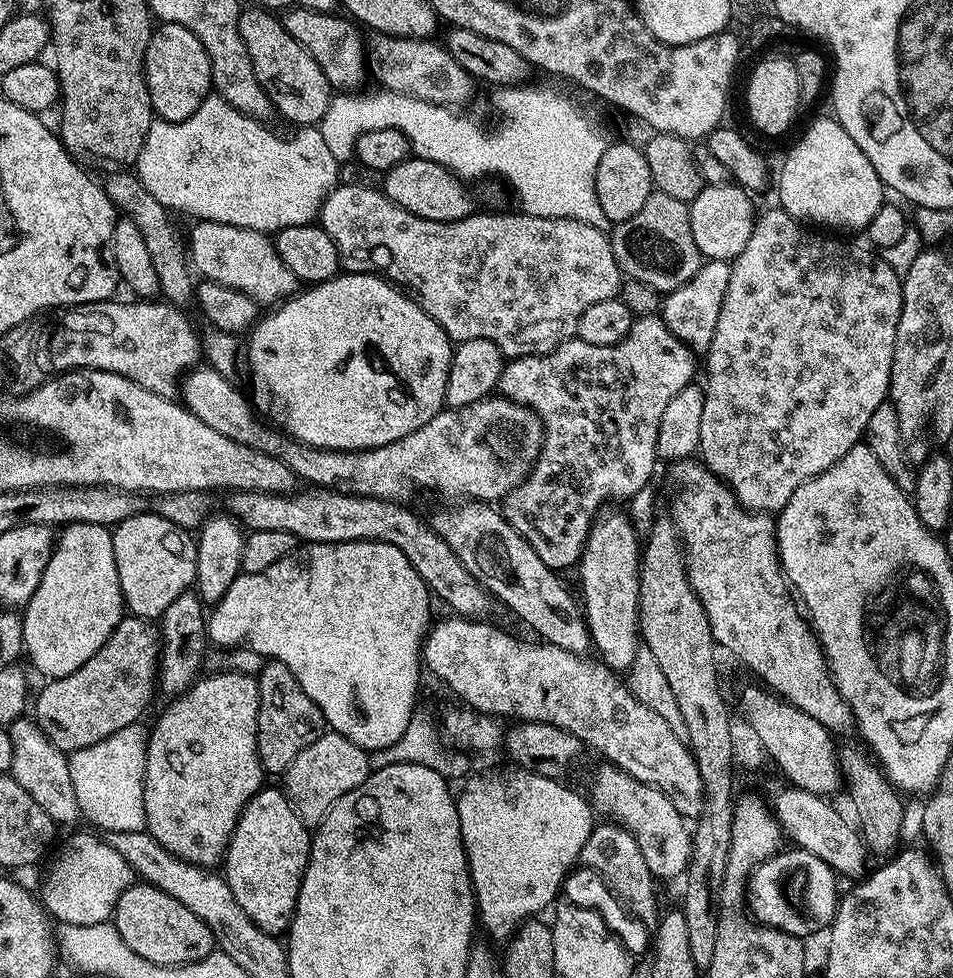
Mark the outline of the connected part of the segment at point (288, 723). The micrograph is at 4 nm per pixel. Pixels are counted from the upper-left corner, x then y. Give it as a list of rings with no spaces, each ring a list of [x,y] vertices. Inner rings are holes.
[[[269,659],[261,666],[260,672],[256,676],[258,686],[258,718],[256,719],[256,749],[260,764],[265,773],[282,774],[290,766],[290,762],[310,742],[314,742],[318,737],[323,736],[326,731],[324,715],[318,706],[302,690],[298,678],[290,674],[290,666],[282,662]]]

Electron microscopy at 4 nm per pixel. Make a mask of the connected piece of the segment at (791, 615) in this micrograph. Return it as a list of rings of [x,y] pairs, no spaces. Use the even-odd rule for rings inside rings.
[[[687,458],[677,460],[671,465],[671,468],[672,480],[676,483],[676,513],[674,513],[676,529],[680,532],[680,538],[684,542],[684,555],[688,562],[690,586],[694,586],[694,594],[698,594],[698,598],[702,602],[702,610],[706,610],[706,618],[710,622],[713,640],[716,641],[723,651],[725,648],[726,651],[733,652],[742,663],[748,664],[749,670],[757,676],[753,676],[757,681],[763,682],[777,696],[784,697],[798,710],[810,714],[810,718],[822,722],[822,726],[828,729],[829,732],[840,737],[846,735],[850,730],[853,731],[856,728],[856,719],[852,716],[850,706],[844,701],[842,694],[836,688],[836,683],[832,680],[832,673],[828,670],[828,659],[824,657],[824,652],[820,648],[820,642],[817,640],[816,634],[812,631],[807,619],[802,615],[801,609],[798,607],[797,601],[789,589],[788,581],[784,578],[784,572],[780,569],[780,555],[776,549],[775,519],[767,512],[743,508],[736,500],[735,494],[729,490],[728,485],[718,479],[709,468],[704,467],[699,459]]]

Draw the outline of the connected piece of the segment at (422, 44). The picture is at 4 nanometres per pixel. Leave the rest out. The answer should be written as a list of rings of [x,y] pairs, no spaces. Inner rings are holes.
[[[373,35],[366,44],[366,60],[370,72],[376,75],[381,89],[396,93],[397,96],[409,96],[427,104],[460,106],[472,96],[474,81],[472,75],[448,53],[435,39],[419,40],[401,36]]]

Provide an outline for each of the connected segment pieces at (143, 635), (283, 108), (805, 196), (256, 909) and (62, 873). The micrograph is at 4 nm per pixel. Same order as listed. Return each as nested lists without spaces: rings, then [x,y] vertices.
[[[125,615],[94,658],[86,658],[86,662],[78,666],[74,674],[66,674],[66,678],[48,680],[37,696],[35,693],[34,719],[58,751],[71,754],[86,746],[94,746],[94,742],[102,742],[102,738],[110,738],[110,734],[118,734],[118,730],[141,719],[140,715],[152,700],[152,688],[154,692],[158,684],[161,643],[160,629],[153,621],[144,620],[141,616]]]
[[[249,8],[249,12],[247,9],[240,13],[242,42],[246,42],[246,50],[250,50],[254,74],[266,95],[272,99],[275,111],[293,120],[296,126],[319,125],[334,95],[326,74],[322,74],[318,62],[314,62],[314,58],[310,58],[310,54],[306,54],[290,34],[286,34],[283,19],[276,17],[275,20],[272,17],[275,15],[263,8]]]
[[[835,118],[816,120],[804,132],[804,137],[793,146],[780,168],[779,207],[785,208],[790,215],[801,222],[811,222],[824,228],[860,228],[867,229],[868,223],[878,214],[886,202],[884,183],[878,178],[878,170],[870,166],[870,158],[862,154],[858,142],[846,134],[846,130]]]
[[[261,787],[259,792],[254,793],[240,812],[232,835],[228,837],[228,850],[222,857],[222,875],[234,898],[238,898],[238,906],[250,914],[250,922],[254,922],[254,926],[273,934],[284,934],[292,924],[292,915],[296,913],[298,894],[312,849],[312,836],[309,825],[293,810],[283,791],[279,787],[268,787]]]
[[[92,832],[74,833],[60,849],[55,849],[56,857],[47,861],[44,889],[38,892],[38,896],[45,912],[53,921],[60,920],[61,925],[94,926],[109,923],[116,911],[118,898],[126,894],[130,885],[137,883],[138,877],[130,862],[126,862],[126,858],[122,858],[122,854],[118,854],[118,850],[114,850],[107,839]]]

